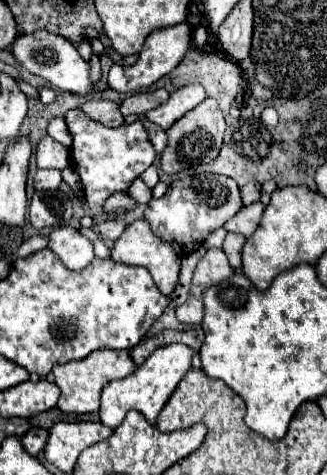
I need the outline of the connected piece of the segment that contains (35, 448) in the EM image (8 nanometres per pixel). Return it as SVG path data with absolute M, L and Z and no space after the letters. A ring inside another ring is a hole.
M31 427L23 437L21 437L21 443L23 447L27 449L29 455L39 455L47 443L47 435L49 431L45 429L39 429L39 427Z

